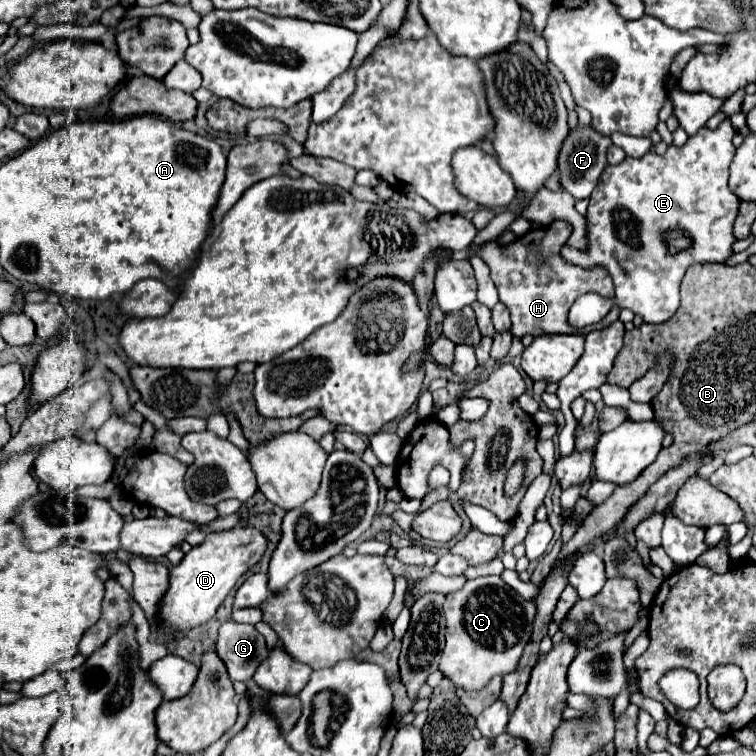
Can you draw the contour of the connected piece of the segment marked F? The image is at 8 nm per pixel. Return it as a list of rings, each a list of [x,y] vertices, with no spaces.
[[[581,124],[577,130],[571,130],[571,134],[567,136],[567,140],[561,148],[561,156],[559,156],[559,172],[561,172],[563,190],[567,190],[575,200],[583,200],[583,198],[591,196],[603,168],[607,166],[605,150],[609,144],[611,144],[609,136],[603,136],[595,128],[585,128]]]

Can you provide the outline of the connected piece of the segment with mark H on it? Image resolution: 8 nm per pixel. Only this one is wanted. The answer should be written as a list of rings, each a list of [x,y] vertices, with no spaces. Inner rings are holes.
[[[555,220],[549,228],[529,230],[525,236],[515,240],[513,244],[501,246],[497,242],[485,242],[477,256],[491,268],[491,278],[499,290],[499,300],[509,308],[511,312],[511,334],[517,338],[523,338],[525,334],[531,336],[543,336],[543,334],[589,334],[595,330],[603,330],[615,320],[619,320],[621,308],[613,304],[611,312],[593,326],[587,326],[583,330],[573,330],[567,322],[567,312],[571,304],[587,292],[601,294],[605,298],[615,298],[613,294],[613,282],[609,280],[607,272],[601,272],[601,268],[595,268],[593,272],[583,272],[583,268],[565,264],[561,260],[559,250],[567,242],[571,234],[571,224],[567,220]]]

